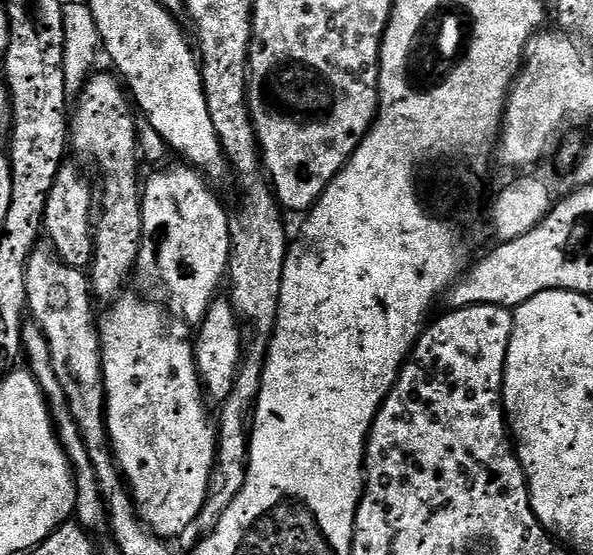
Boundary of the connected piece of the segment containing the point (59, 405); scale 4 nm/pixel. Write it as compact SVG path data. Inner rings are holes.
M29 321L21 329L21 349L23 359L26 359L27 370L35 377L35 381L45 394L45 402L49 405L49 414L53 417L53 426L57 429L57 439L69 459L69 466L73 469L73 477L77 484L77 506L75 508L76 522L86 529L106 526L107 523L107 499L103 494L100 483L96 477L96 471L92 467L91 457L87 445L83 441L77 422L73 420L73 414L69 408L67 397L63 393L63 385L59 385L59 377L55 377L55 369L51 361L51 349L47 337L36 323Z

